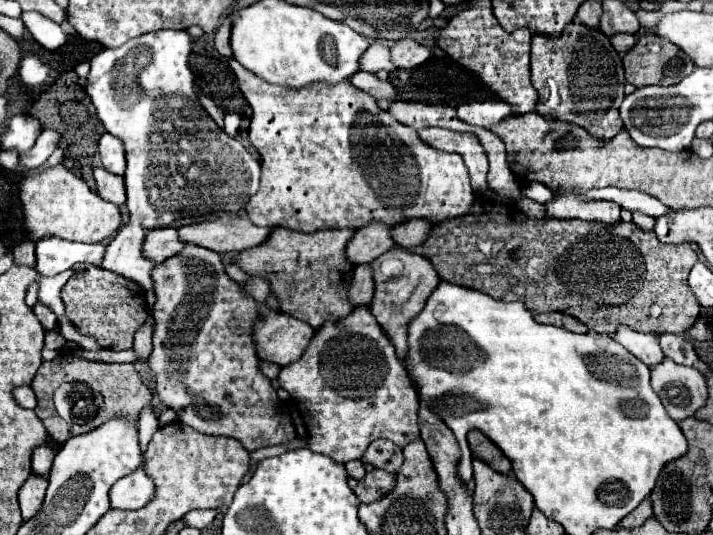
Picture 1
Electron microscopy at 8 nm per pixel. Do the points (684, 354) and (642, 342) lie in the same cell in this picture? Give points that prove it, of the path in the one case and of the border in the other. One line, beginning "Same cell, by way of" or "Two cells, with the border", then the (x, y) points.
Two cells, with the border (658, 336), (659, 344), (662, 348), (662, 351), (664, 352), (665, 358)

